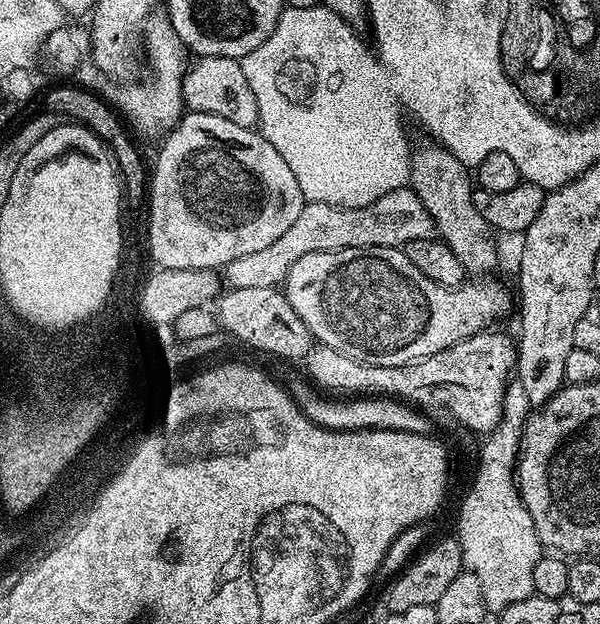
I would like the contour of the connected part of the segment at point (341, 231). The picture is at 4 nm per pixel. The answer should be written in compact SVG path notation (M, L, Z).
M412 187L395 189L363 208L344 209L342 206L308 202L298 219L270 247L241 256L223 268L223 278L230 289L278 287L287 272L302 256L311 252L335 251L347 247L398 247L408 242L432 241L436 237L434 221L423 208Z

